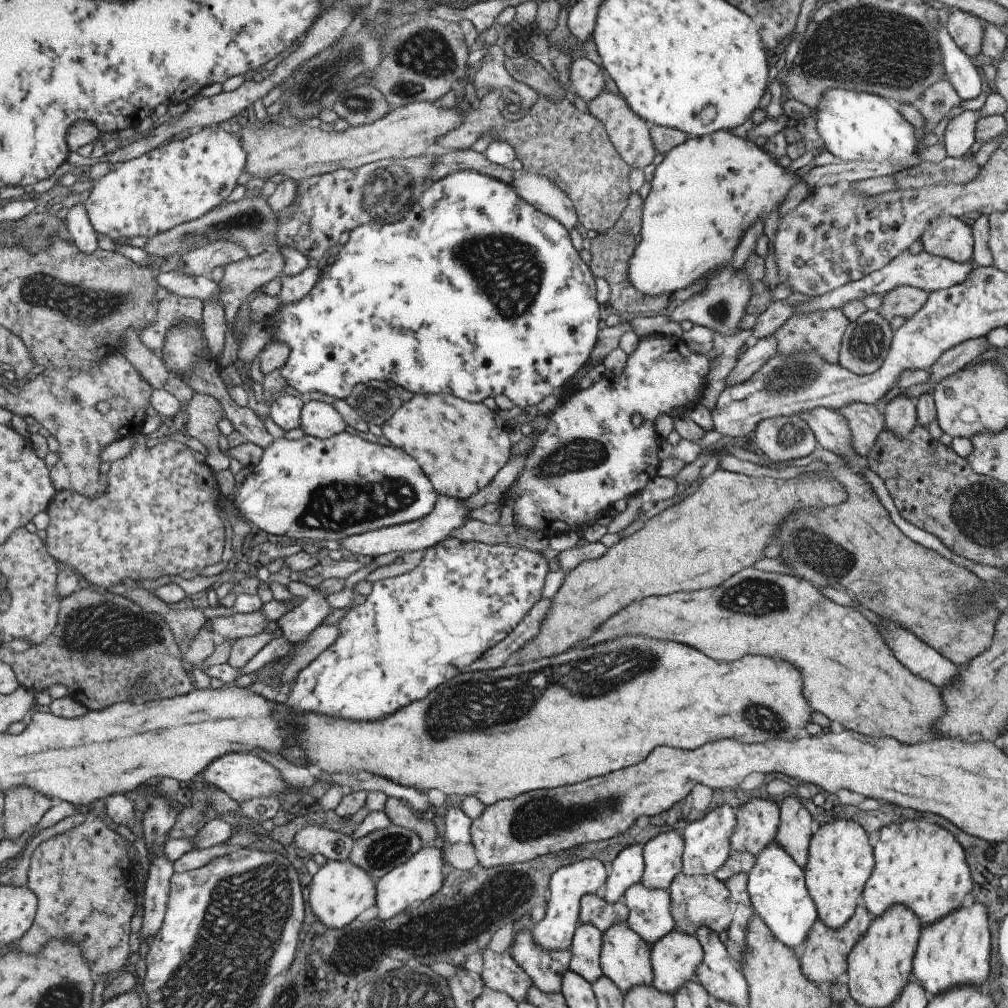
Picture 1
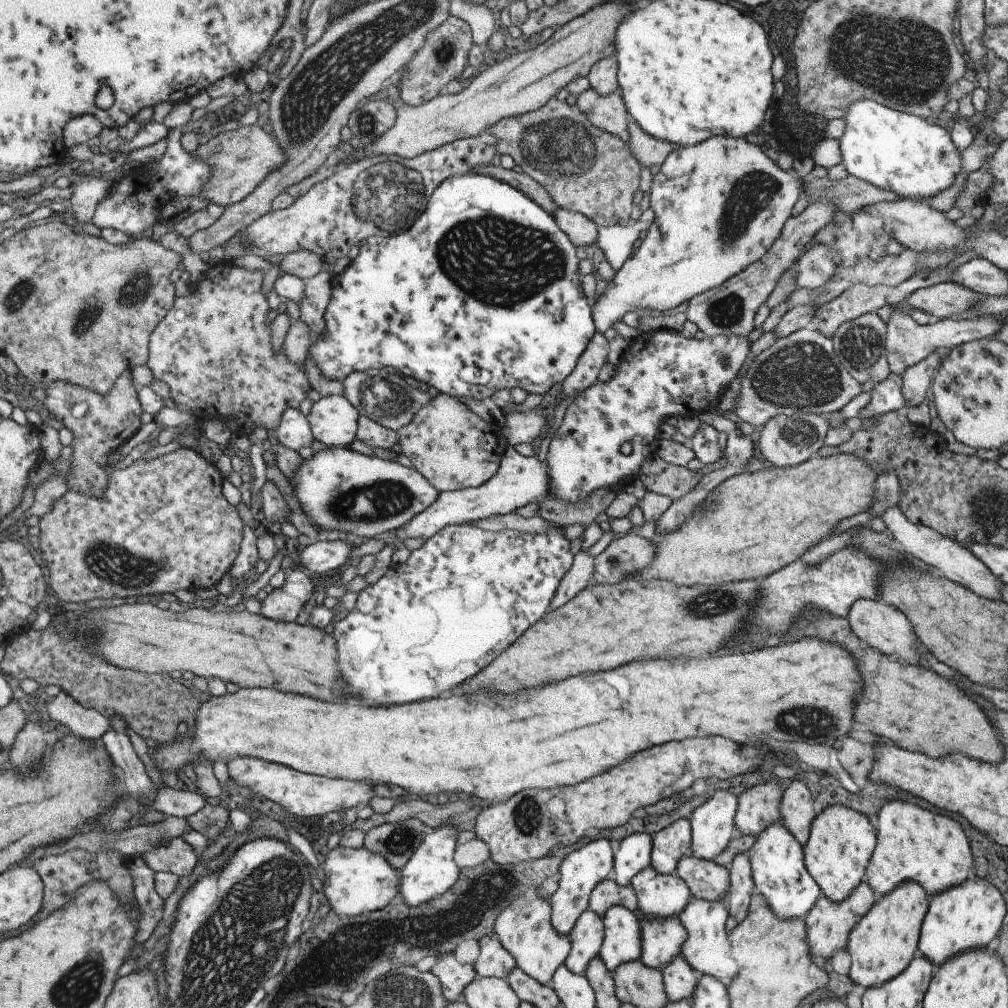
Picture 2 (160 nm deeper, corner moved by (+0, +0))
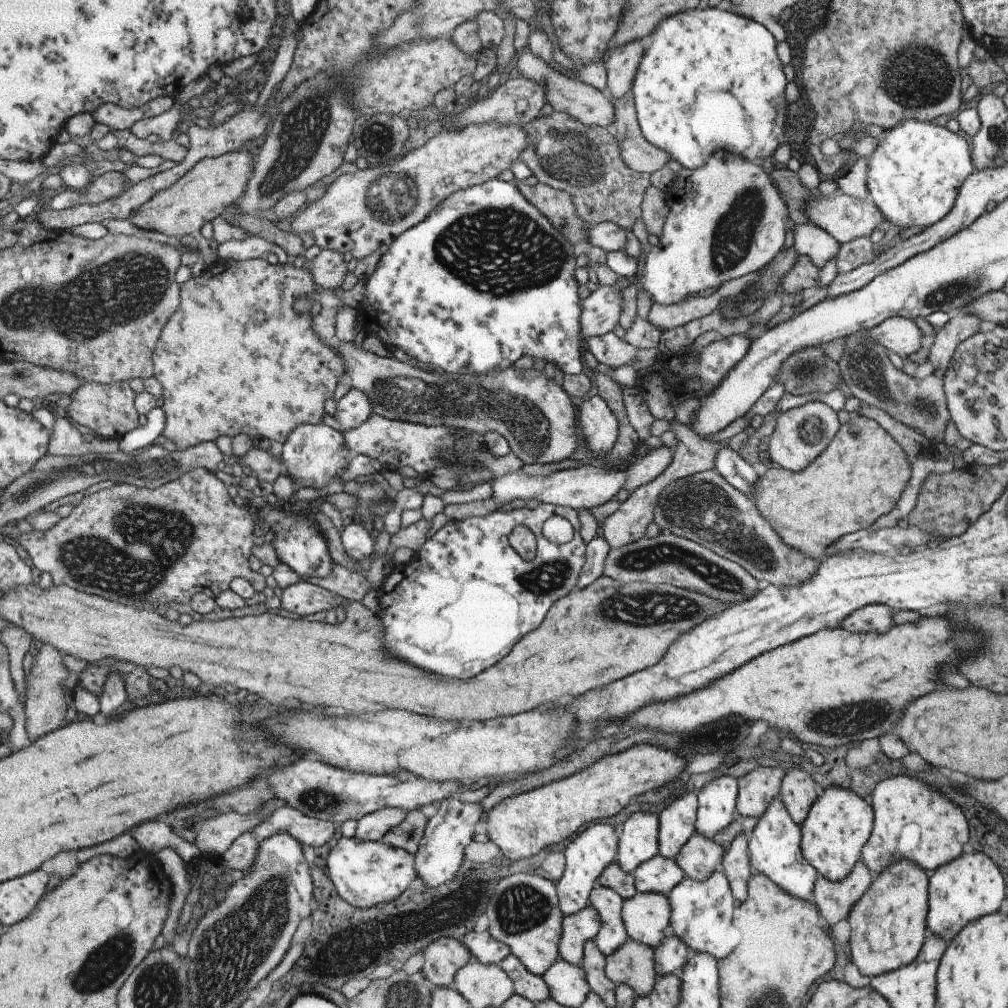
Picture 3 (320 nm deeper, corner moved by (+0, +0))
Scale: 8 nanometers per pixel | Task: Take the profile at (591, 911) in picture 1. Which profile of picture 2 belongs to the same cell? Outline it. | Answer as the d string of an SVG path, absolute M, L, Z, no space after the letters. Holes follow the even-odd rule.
M607 878L598 882L590 892L588 908L600 917L613 905L624 906L629 912L635 912L637 908L636 896L631 885L618 885L613 878Z

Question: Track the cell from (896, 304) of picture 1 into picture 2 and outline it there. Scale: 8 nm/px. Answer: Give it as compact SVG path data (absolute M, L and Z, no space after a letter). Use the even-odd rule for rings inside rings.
M953 281L938 283L930 287L919 288L906 296L904 301L911 306L911 310L919 309L932 315L934 319L962 318L965 312L973 307L984 295L970 291L959 283Z

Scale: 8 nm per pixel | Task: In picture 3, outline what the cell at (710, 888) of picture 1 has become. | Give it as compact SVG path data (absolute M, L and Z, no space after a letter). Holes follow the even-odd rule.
M694 830L673 859L685 876L702 881L720 867L724 852L713 838Z

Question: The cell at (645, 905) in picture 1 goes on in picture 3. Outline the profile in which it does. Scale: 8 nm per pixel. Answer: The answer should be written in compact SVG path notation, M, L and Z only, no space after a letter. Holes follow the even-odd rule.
M659 854L636 866L632 873L636 892L649 891L664 895L685 877L674 859L663 858Z

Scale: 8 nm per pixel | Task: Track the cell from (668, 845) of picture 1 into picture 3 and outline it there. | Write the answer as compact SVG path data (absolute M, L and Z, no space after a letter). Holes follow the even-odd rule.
M688 791L672 800L658 815L658 854L673 859L691 836L696 821L696 793Z

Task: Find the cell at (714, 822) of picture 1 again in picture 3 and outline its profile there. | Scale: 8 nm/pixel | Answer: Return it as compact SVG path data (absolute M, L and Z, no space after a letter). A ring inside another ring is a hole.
M716 773L715 776L707 779L696 793L696 821L694 830L706 837L712 838L718 830L722 830L736 816L736 778Z

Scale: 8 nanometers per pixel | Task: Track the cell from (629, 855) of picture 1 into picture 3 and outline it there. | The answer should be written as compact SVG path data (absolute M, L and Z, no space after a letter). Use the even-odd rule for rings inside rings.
M635 811L623 822L615 862L624 873L633 872L636 866L658 854L658 816L648 811Z

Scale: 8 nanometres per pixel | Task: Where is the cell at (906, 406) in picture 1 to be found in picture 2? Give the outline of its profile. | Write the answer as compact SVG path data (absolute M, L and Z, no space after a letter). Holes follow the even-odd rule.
M927 353L917 364L906 368L902 372L902 397L905 406L915 406L923 401L929 390L934 372L939 368L942 353Z

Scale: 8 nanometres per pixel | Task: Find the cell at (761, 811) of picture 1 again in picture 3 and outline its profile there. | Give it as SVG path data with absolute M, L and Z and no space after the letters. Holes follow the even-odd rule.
M757 767L736 778L736 814L759 818L769 801L779 796L783 775L780 767Z

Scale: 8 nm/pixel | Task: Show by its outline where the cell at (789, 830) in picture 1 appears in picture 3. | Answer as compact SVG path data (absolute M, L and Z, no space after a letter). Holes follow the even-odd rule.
M801 767L784 772L780 782L779 798L789 816L800 826L813 801L821 794L809 773Z

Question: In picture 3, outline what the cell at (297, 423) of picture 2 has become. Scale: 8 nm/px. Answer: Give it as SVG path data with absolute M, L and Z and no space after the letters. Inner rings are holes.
M323 423L297 425L283 444L279 444L280 458L286 474L294 482L293 490L313 488L321 490L337 479L347 466L352 453L344 443L344 436L336 429Z

